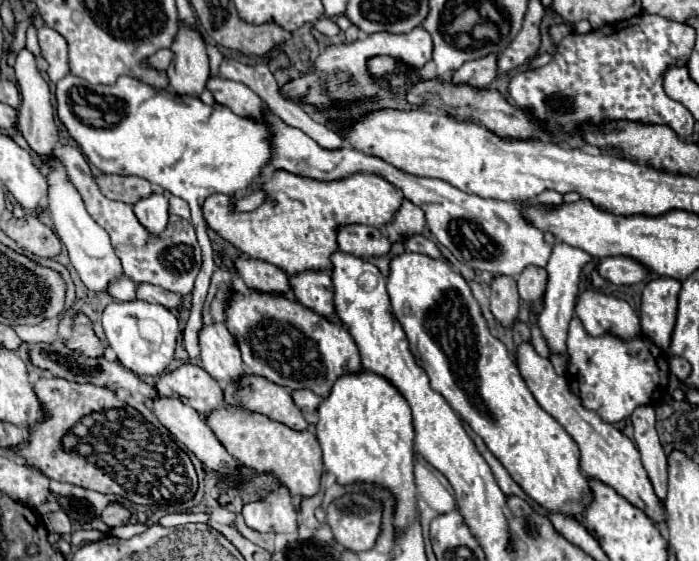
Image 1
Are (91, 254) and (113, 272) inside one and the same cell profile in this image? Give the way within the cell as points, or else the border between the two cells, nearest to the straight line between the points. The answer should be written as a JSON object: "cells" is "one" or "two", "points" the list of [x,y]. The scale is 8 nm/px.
{"cells":"one","points":[[111,256]]}

